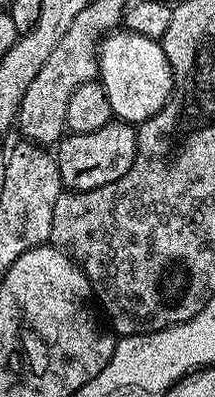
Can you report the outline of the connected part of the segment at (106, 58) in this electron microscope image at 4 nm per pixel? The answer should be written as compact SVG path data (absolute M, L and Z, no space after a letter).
M123 28L104 37L98 55L97 78L109 100L112 115L118 121L142 124L152 118L171 98L175 81L171 75L169 60L163 51L162 41L137 36Z

